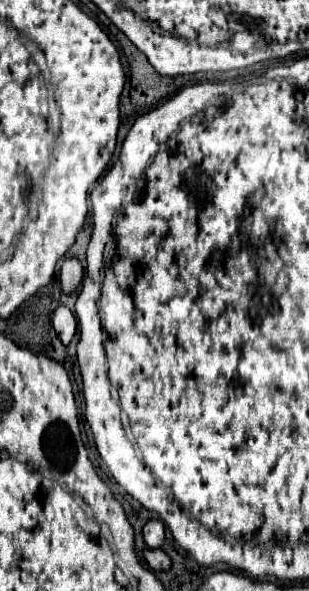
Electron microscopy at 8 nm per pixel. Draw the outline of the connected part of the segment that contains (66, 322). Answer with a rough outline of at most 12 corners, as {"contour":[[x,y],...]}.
{"contour":[[65,305],[53,313],[63,345],[77,333],[75,315]]}

